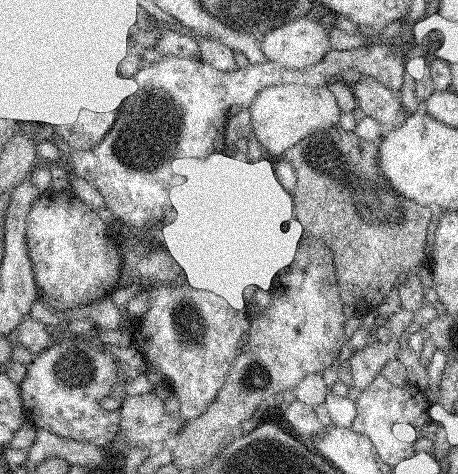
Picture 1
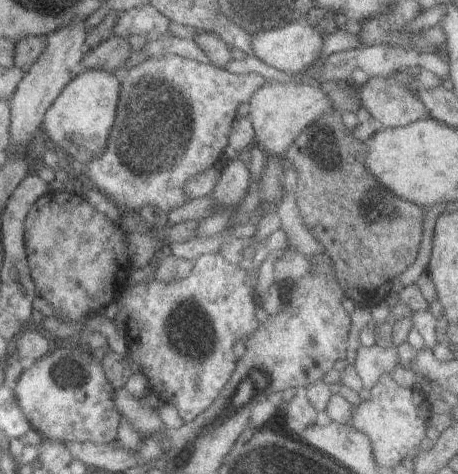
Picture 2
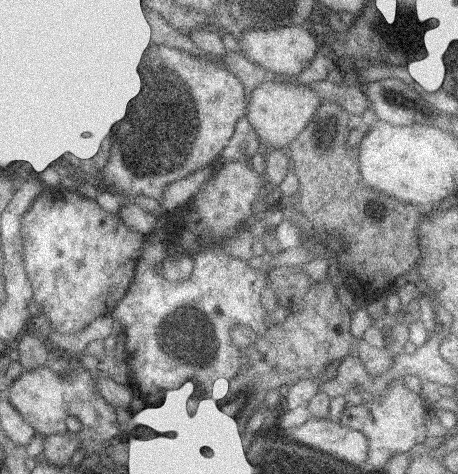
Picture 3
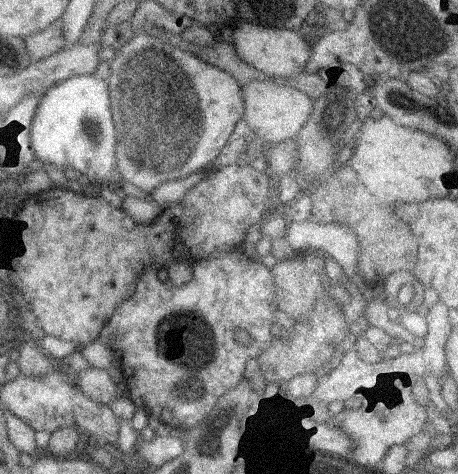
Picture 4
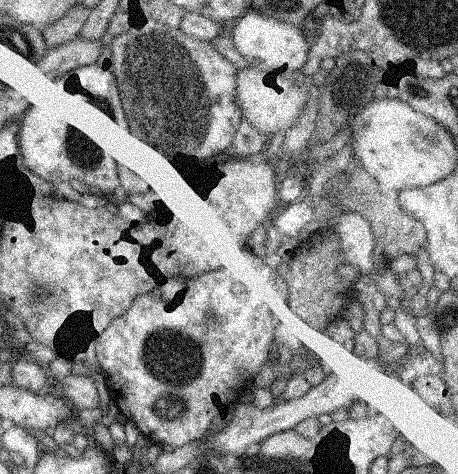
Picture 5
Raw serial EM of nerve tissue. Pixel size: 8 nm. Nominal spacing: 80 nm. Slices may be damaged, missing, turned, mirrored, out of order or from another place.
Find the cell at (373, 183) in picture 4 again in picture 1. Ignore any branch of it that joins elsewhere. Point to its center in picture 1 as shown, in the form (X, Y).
(430, 160)

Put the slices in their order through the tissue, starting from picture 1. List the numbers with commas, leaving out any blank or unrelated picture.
1, 2, 3, 4, 5

